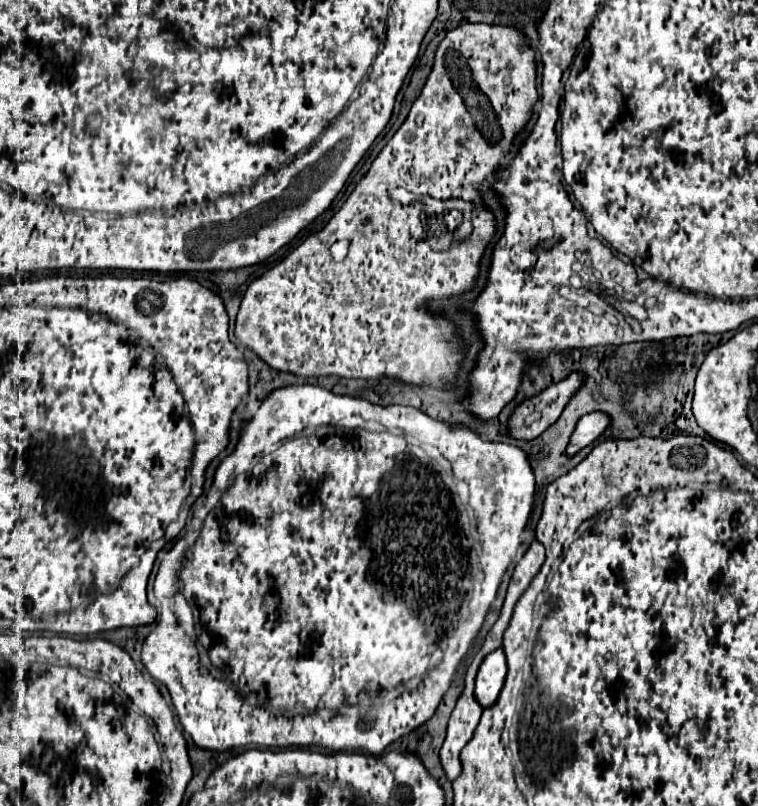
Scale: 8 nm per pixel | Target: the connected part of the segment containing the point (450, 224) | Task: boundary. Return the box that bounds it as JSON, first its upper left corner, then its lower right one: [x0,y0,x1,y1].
[443,209,463,233]

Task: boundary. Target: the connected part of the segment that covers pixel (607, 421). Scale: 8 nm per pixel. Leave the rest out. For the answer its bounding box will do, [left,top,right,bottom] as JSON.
[567,411,611,455]

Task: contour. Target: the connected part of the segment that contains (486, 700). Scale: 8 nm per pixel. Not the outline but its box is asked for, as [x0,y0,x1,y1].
[475,649,507,707]

